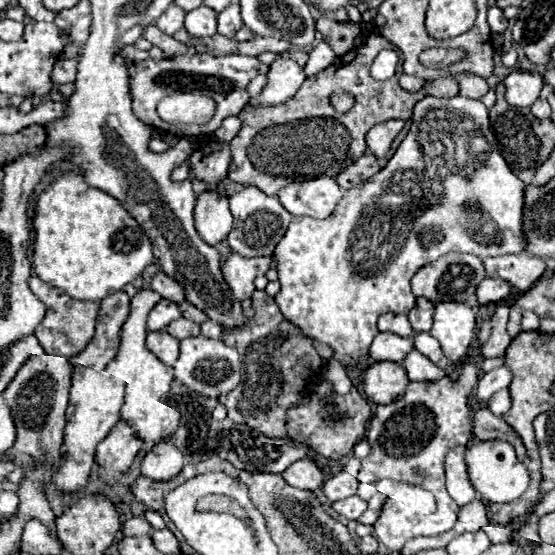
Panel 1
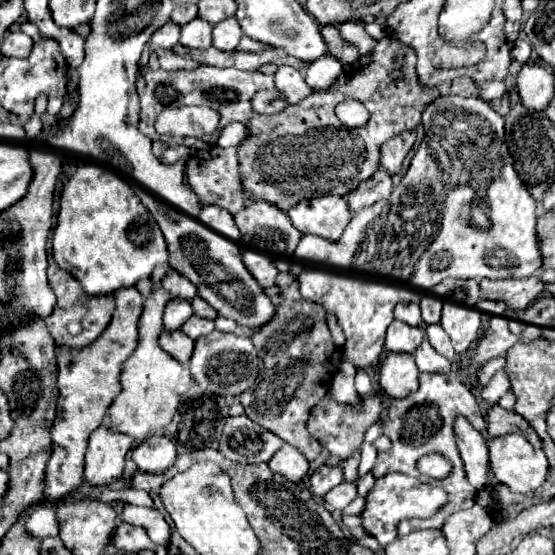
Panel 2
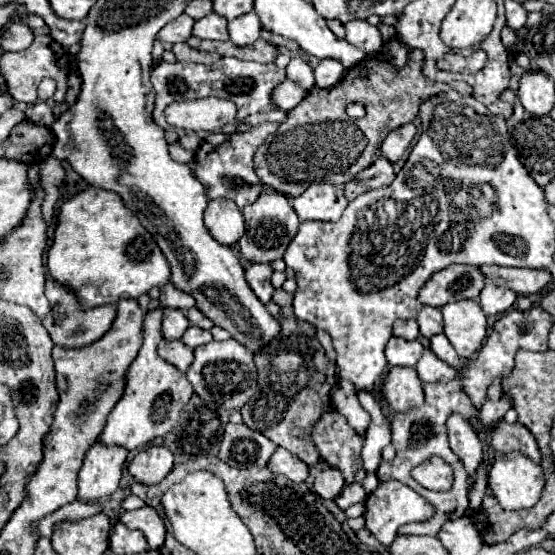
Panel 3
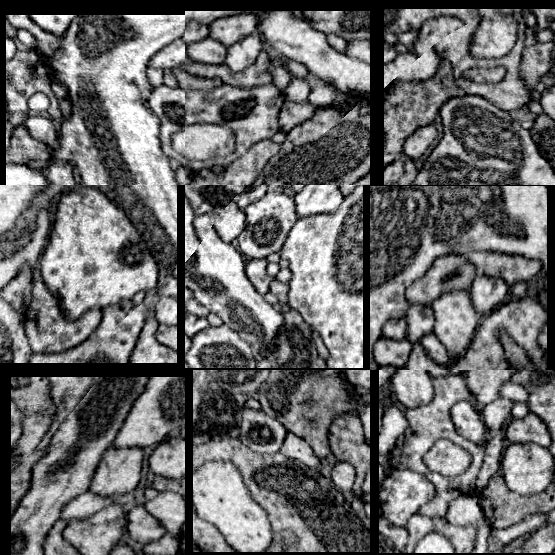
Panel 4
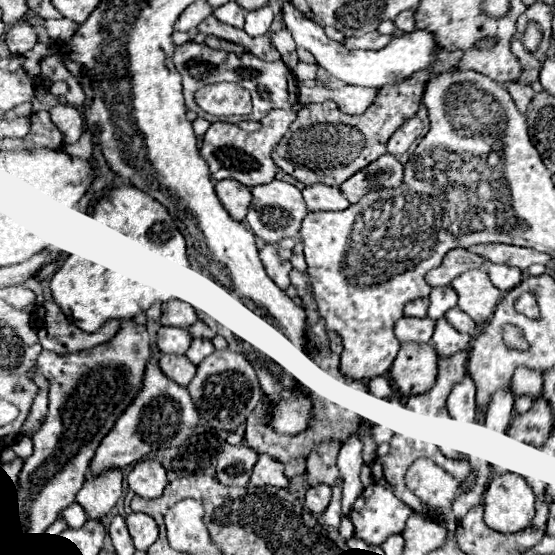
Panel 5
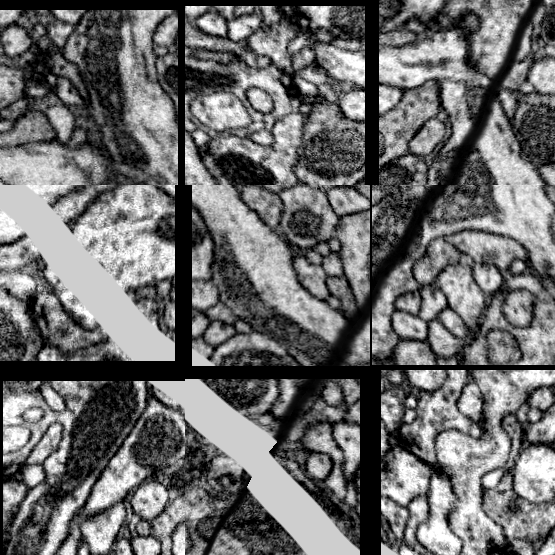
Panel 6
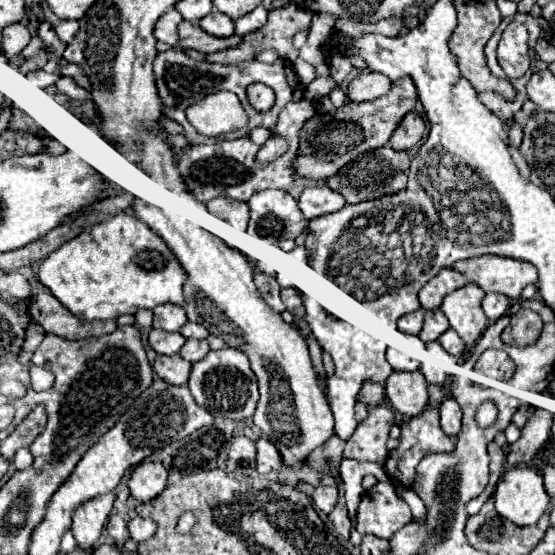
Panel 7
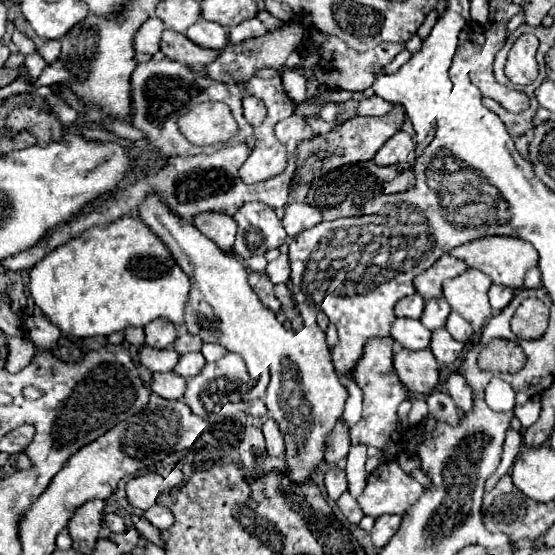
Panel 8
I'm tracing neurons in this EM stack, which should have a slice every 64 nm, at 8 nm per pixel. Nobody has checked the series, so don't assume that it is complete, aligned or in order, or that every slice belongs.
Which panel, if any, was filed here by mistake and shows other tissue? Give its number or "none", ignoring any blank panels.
none

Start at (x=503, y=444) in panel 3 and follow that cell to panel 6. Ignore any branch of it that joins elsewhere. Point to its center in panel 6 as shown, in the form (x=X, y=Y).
(x=551, y=427)

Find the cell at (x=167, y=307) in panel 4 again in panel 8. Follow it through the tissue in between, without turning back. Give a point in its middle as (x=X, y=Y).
(x=159, y=361)

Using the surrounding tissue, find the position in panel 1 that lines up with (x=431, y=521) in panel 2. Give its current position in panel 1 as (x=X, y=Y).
(x=440, y=535)

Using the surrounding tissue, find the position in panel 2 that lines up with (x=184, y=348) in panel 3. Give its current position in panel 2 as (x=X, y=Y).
(x=186, y=341)

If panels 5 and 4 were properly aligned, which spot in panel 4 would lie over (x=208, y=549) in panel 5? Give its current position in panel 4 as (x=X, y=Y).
(x=244, y=512)

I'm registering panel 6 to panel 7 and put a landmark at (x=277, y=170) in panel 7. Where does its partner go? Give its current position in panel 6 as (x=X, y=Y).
(x=293, y=176)

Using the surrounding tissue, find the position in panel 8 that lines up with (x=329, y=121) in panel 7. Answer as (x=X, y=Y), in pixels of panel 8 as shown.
(x=317, y=137)

